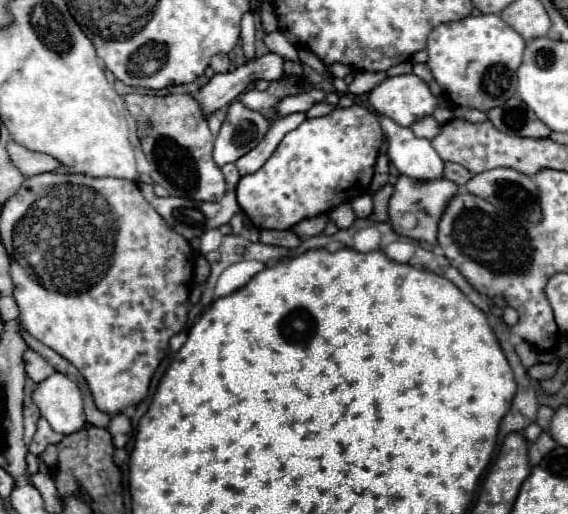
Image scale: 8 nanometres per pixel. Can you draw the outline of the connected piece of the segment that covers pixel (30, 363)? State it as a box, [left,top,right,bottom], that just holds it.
[23,350,55,382]

